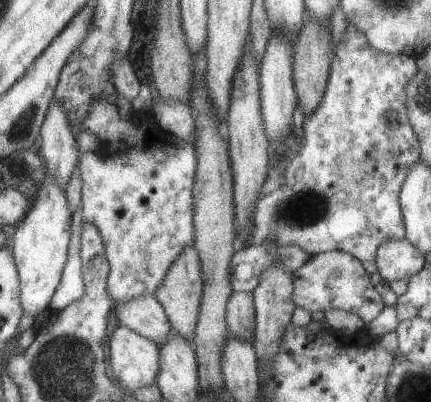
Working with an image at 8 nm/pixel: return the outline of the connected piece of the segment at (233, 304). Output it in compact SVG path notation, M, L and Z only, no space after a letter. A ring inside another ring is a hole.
M232 291L225 307L228 333L241 341L253 344L255 312L252 292Z

